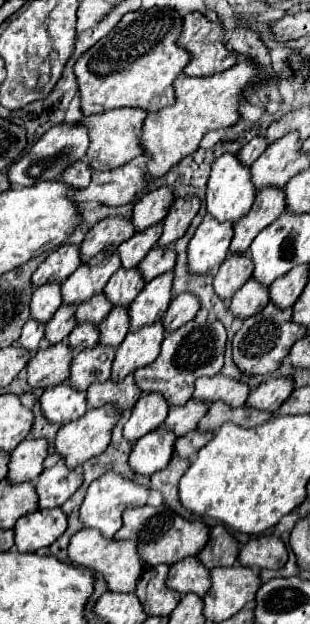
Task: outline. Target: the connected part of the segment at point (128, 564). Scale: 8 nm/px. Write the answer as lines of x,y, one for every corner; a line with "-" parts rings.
82,529
82,531
78,531
70,539
68,557
78,567
86,567
86,569
94,569
94,571
102,573
106,583
108,583
108,589
110,591
120,591
120,593
134,591
136,583
138,583
138,577
144,571
144,561
138,557
134,541
106,539
106,537
102,537
102,533
98,533
98,529

